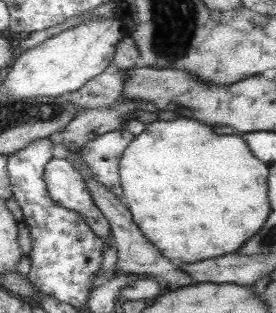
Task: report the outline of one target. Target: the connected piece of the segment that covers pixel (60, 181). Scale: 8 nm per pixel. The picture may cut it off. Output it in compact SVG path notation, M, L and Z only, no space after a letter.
M56 154L43 169L47 192L64 209L83 214L84 220L100 237L110 235L110 223L94 204L91 193L76 167Z

